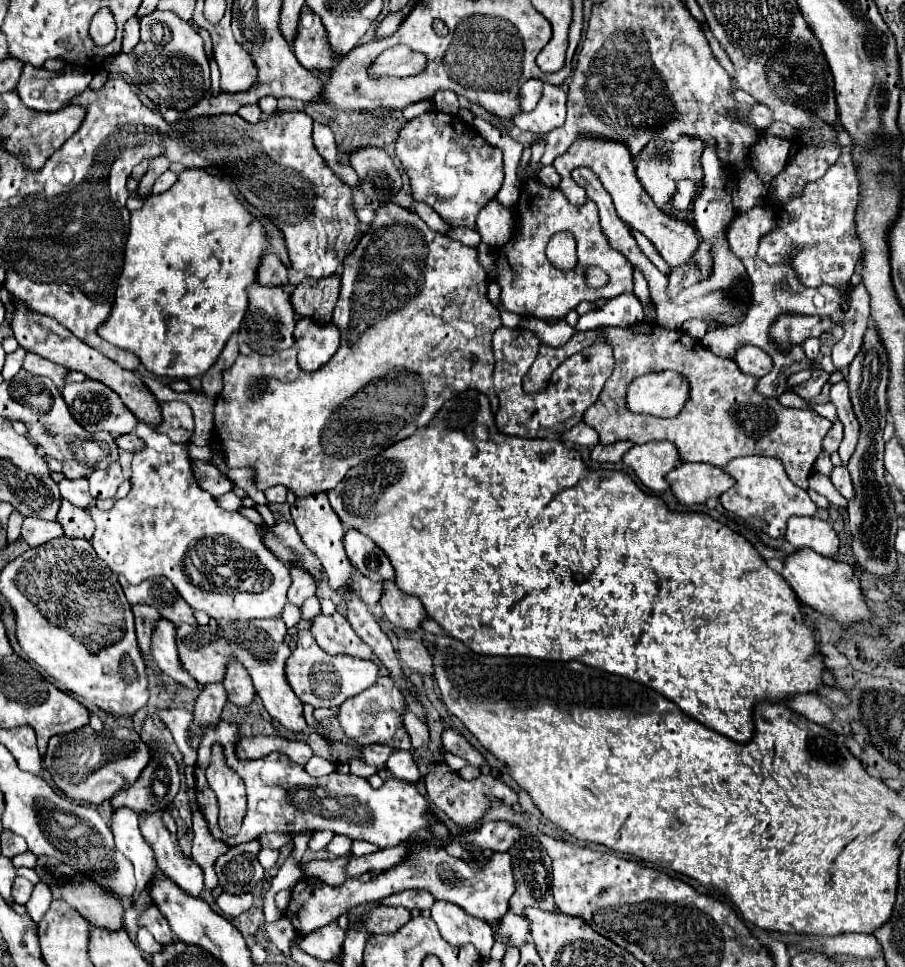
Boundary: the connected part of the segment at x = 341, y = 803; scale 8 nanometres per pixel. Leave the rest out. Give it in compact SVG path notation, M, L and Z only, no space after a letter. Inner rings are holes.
M220 720L216 726L210 726L202 734L202 742L198 748L198 762L194 768L198 808L208 820L212 836L224 840L228 846L250 842L266 832L294 834L294 832L332 830L334 834L344 834L352 840L372 842L378 848L392 848L408 840L412 834L420 830L430 830L432 822L430 818L426 818L430 812L428 800L416 790L414 784L406 780L388 778L380 788L372 788L366 778L354 774L332 772L328 776L314 778L304 770L304 766L290 762L280 752L272 752L260 760L240 760L236 756L236 744L240 738L236 723ZM216 740L224 744L228 766L240 774L248 790L248 814L244 816L242 830L236 836L226 836L224 832L220 832L218 814L212 814L212 792L206 782L206 768L208 768L208 752L210 752L208 748L212 748ZM356 804L358 810L350 810L350 806Z

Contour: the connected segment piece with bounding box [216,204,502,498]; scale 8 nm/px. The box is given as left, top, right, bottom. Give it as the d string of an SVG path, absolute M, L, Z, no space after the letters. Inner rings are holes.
M398 204L382 206L376 212L376 218L372 220L366 234L362 236L362 240L354 248L354 252L344 262L344 272L342 272L342 280L340 280L340 296L338 296L338 304L334 308L334 324L340 330L340 348L332 356L332 360L326 366L322 366L318 372L308 374L308 372L302 372L298 368L294 348L282 350L276 356L264 356L264 354L252 352L250 356L238 356L234 366L224 372L224 392L220 392L218 402L216 402L218 404L216 406L216 432L218 432L220 444L224 444L222 448L224 448L226 464L232 466L232 468L254 466L256 468L256 484L258 484L260 490L282 484L290 492L294 492L296 498L304 498L308 494L332 490L346 476L348 468L354 468L362 460L368 460L368 458L380 454L382 450L386 450L394 442L412 436L418 428L426 426L432 420L432 416L442 408L442 404L446 400L454 398L460 392L480 390L482 394L486 394L490 398L492 410L496 412L498 410L498 398L496 398L496 392L494 392L494 386L492 386L492 370L494 370L492 334L494 334L496 328L502 326L502 322L500 322L498 308L492 306L490 300L486 298L486 290L488 290L486 272L478 264L476 248L464 246L464 244L448 238L446 234L436 234L428 228L424 228L424 232L422 232L422 220L414 212L410 212L410 210L406 210ZM422 242L428 250L428 256L436 264L422 264ZM474 356L478 358L476 364L470 362Z

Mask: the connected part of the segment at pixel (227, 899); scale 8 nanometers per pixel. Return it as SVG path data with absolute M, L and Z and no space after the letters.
M220 894L216 898L216 904L220 906L220 910L228 916L240 916L242 912L246 912L252 906L252 894Z

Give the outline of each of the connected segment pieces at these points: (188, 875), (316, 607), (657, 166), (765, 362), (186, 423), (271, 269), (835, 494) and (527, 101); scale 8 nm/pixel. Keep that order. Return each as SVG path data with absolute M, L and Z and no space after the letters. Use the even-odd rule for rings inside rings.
M156 812L140 818L140 830L152 844L162 874L172 880L182 892L200 896L204 888L202 868L184 856L176 840L176 822L168 812Z
M310 596L302 602L302 618L304 620L312 620L316 614L320 614L320 604L316 596Z
M678 138L676 142L666 142L666 144L658 144L656 140L652 140L648 146L644 146L644 150L640 154L636 154L634 166L636 166L636 176L642 182L646 194L652 198L652 202L670 218L676 220L684 220L692 224L692 206L688 206L688 210L676 210L672 208L672 198L676 192L676 182L688 178L692 182L702 182L704 172L702 172L702 162L700 156L704 152L704 142L700 142L700 138Z
M744 344L742 348L738 348L734 354L734 360L738 362L742 372L756 374L758 378L766 376L772 370L772 356L752 344Z
M162 402L160 408L162 408L164 422L156 430L162 434L168 434L172 442L188 442L194 432L192 410L184 402Z
M264 252L264 258L260 260L260 266L258 266L258 278L264 284L284 286L284 284L288 284L288 270L276 254Z
M814 472L814 474L810 476L810 488L816 490L818 494L826 496L826 498L828 498L832 504L836 504L836 506L846 506L846 504L848 504L848 500L834 488L834 484L830 482L830 478L828 478L826 474Z
M528 80L526 84L522 84L520 88L520 102L522 102L522 110L524 112L532 112L538 104L538 100L542 98L542 84L540 80Z

